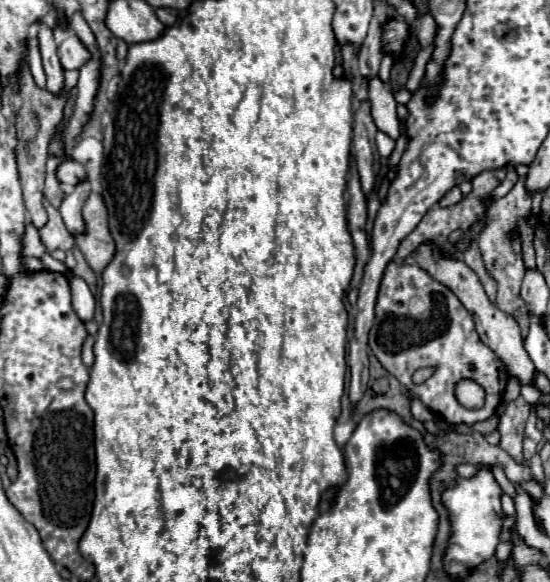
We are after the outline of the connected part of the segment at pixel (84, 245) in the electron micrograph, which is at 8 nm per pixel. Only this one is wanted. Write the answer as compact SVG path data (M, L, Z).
M95 192L89 194L83 206L83 220L85 220L85 232L75 234L75 244L79 246L81 254L85 256L93 272L99 274L115 254L115 242L109 234L105 204L99 194Z

